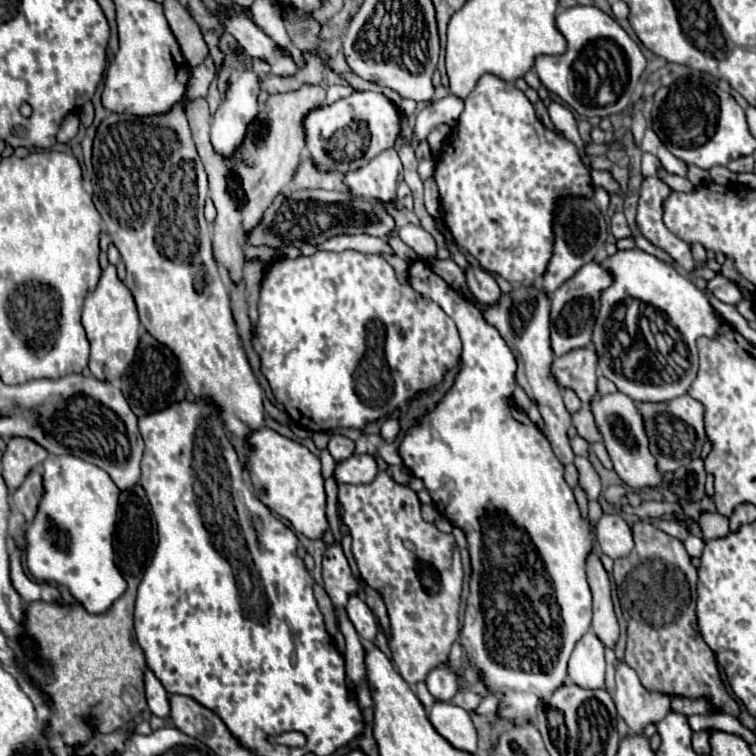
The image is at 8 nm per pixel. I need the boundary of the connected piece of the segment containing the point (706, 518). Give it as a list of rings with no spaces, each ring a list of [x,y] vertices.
[[[702,512],[700,518],[698,518],[698,526],[702,530],[702,536],[706,536],[708,540],[726,536],[728,530],[730,530],[728,518],[718,514],[718,512]]]

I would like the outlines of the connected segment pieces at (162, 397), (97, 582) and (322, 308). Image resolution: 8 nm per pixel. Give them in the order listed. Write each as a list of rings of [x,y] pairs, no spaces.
[[[142,332],[142,336],[140,336],[138,348],[136,348],[136,354],[132,360],[132,382],[122,382],[122,394],[126,396],[130,408],[136,416],[160,412],[186,398],[184,376],[182,376],[176,356],[164,344],[160,344],[156,338],[152,338],[148,332]]]
[[[48,456],[44,460],[44,496],[38,506],[34,522],[26,530],[26,552],[28,552],[28,570],[36,580],[58,582],[70,590],[76,602],[80,602],[88,612],[102,614],[122,596],[126,590],[126,580],[120,576],[114,566],[114,548],[112,532],[118,508],[118,488],[110,476],[76,456]]]
[[[318,250],[312,256],[298,256],[298,258],[280,258],[274,260],[262,278],[260,288],[260,300],[258,300],[258,322],[256,332],[252,334],[252,346],[254,352],[260,356],[260,370],[270,382],[274,398],[284,404],[288,416],[294,424],[302,424],[302,428],[312,432],[328,432],[336,428],[364,428],[366,424],[390,414],[394,408],[408,402],[408,398],[414,396],[414,392],[430,388],[438,384],[446,370],[454,368],[458,364],[458,352],[462,350],[462,342],[456,330],[456,324],[438,308],[438,304],[424,300],[418,296],[408,284],[400,284],[392,266],[382,256],[362,254],[356,250],[344,250],[344,252],[322,252]]]

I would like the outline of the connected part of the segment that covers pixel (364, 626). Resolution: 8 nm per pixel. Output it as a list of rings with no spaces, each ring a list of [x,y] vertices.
[[[350,596],[348,604],[346,604],[346,612],[348,612],[348,618],[354,624],[358,636],[362,640],[372,642],[376,638],[378,624],[376,624],[376,618],[374,618],[372,610],[366,606],[366,602],[360,596]]]

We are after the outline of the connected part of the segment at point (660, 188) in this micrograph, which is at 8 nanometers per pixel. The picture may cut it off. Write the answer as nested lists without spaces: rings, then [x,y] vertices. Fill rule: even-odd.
[[[656,176],[644,178],[640,200],[638,200],[636,222],[644,238],[648,238],[654,246],[666,250],[678,262],[680,268],[684,268],[686,272],[692,272],[694,258],[690,254],[690,246],[678,236],[674,236],[662,222],[662,204],[668,194],[670,194],[670,188],[660,178]]]

